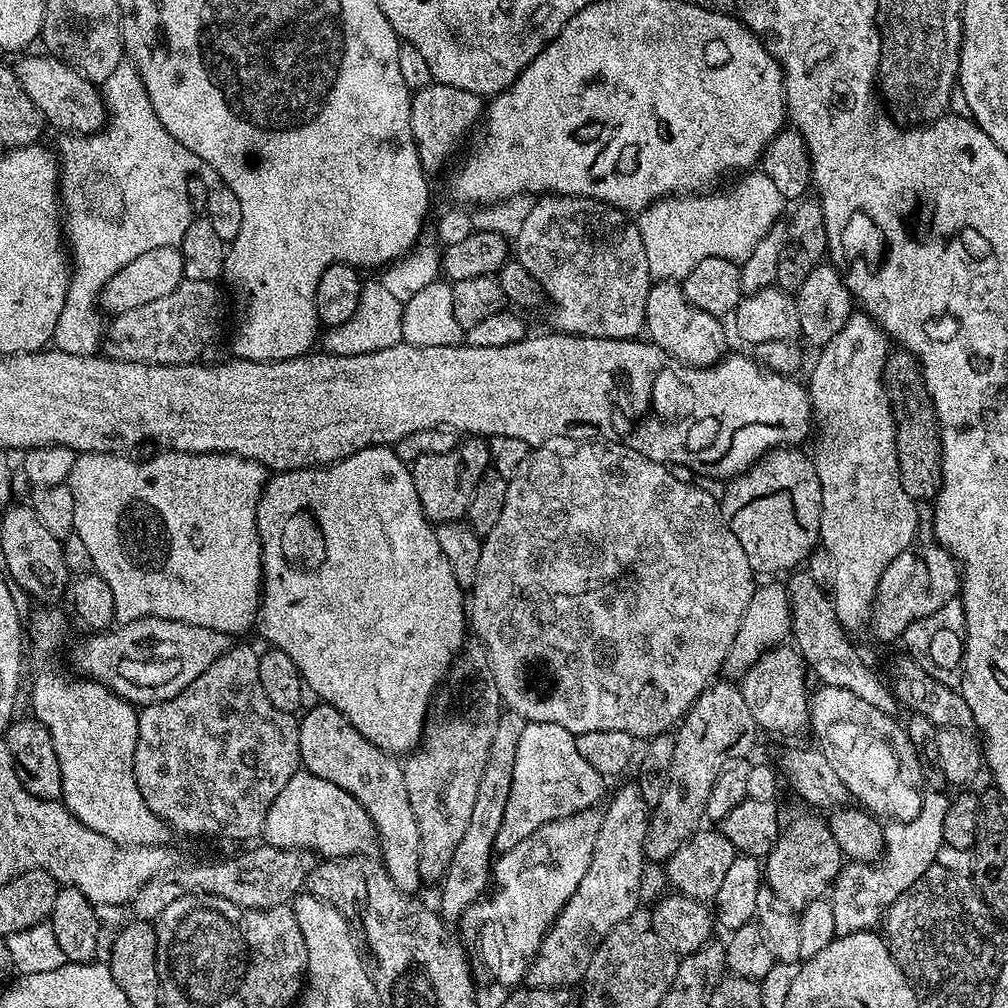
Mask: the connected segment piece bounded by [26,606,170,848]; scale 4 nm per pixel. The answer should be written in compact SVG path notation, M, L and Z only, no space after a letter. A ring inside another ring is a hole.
M40 606L27 617L26 620L26 640L30 645L30 660L37 664L36 673L32 676L32 712L31 715L35 719L40 720L46 726L46 730L50 730L50 738L54 742L54 754L58 754L58 762L62 770L62 790L60 791L62 803L64 807L69 808L74 818L78 818L78 822L82 822L82 826L86 826L90 830L94 830L98 834L102 834L102 838L110 838L110 842L120 844L123 848L154 848L157 846L167 845L170 837L170 829L168 825L163 824L156 815L152 813L146 806L145 800L142 798L142 790L138 790L138 782L134 782L134 746L138 742L138 712L133 705L127 700L123 700L118 694L114 694L105 684L100 684L97 680L87 678L75 678L71 680L62 669L56 664L48 664L56 656L56 651L64 644L64 639L68 636L68 620L62 613L56 609L56 606Z

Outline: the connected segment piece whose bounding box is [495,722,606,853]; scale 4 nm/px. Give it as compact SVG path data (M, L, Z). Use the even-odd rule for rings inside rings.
M554 722L525 723L522 739L518 741L518 754L514 754L514 783L510 786L510 802L506 802L506 814L502 814L502 826L498 826L495 851L501 853L518 846L522 838L530 838L530 834L546 826L546 822L561 820L587 808L597 807L601 803L599 800L604 792L604 784L605 777L600 776L594 766L589 766L582 754L578 754L574 733Z

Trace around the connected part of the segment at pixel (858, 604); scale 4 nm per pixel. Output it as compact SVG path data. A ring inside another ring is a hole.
M853 311L846 326L829 344L819 349L820 357L812 368L812 377L806 380L814 428L818 433L814 463L822 486L820 544L834 562L831 602L836 607L838 622L846 630L860 628L863 624L865 627L869 623L882 574L886 574L886 568L898 558L898 554L913 547L915 540L912 539L922 524L922 517L916 509L917 501L902 490L896 449L896 413L884 385L884 367L889 351L889 338L875 320L863 311Z

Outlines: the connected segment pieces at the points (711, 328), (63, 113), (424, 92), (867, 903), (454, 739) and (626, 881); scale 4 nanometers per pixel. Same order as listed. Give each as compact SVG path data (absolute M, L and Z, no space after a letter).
M656 282L648 289L644 323L651 343L678 358L678 362L695 368L709 368L723 360L729 351L728 336L724 333L725 321L719 316L706 314L706 310L695 308L684 296L683 287L676 282Z
M24 54L17 59L21 60L17 64L14 64L14 71L18 82L22 86L22 90L26 90L30 102L34 102L34 106L38 106L38 110L44 115L45 121L51 127L53 124L54 127L61 128L64 134L91 134L105 127L106 109L104 106L104 98L101 89L97 85L90 83L82 74L78 74L78 70L74 70L69 64L62 62L54 55L28 55L32 54Z
M431 82L412 92L410 126L425 173L440 172L447 166L448 155L475 124L477 127L481 123L485 108L485 101L481 97L470 94L470 90L458 90L449 84Z
M929 791L924 797L922 810L909 820L893 820L883 825L884 854L878 862L857 864L848 862L840 869L836 882L830 889L830 899L834 910L834 926L839 935L851 932L866 932L875 929L883 921L886 909L932 864L942 845L942 826L946 819L949 797L944 792Z
M469 639L435 689L420 743L402 764L410 810L414 810L414 822L418 822L421 881L443 881L454 850L458 850L458 842L466 834L501 711L500 691L492 677L486 650L479 640Z
M639 783L624 785L609 802L608 808L603 809L602 830L598 830L598 842L594 842L594 858L590 858L590 870L578 882L578 890L570 894L566 906L558 914L558 918L550 926L544 936L540 948L536 952L528 968L526 980L534 988L567 988L576 986L583 981L590 964L591 956L597 946L619 924L625 923L636 912L640 904L640 883L644 880L644 839L648 829L650 805L642 798Z

